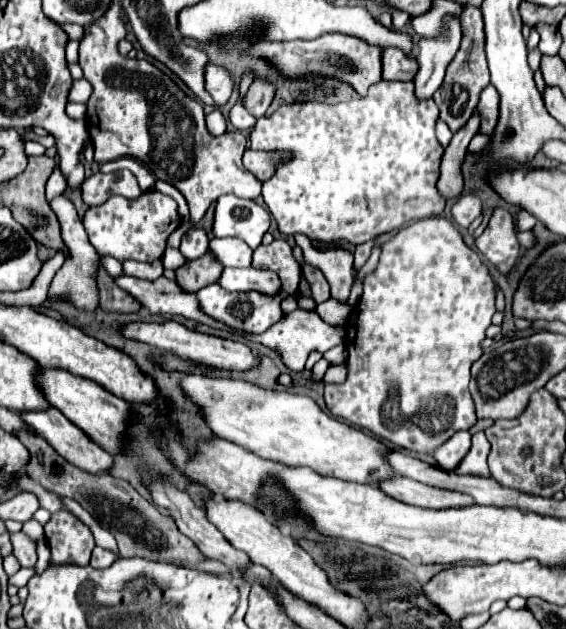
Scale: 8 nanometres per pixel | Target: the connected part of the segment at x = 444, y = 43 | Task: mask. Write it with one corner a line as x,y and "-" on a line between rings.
447,16
445,24
447,24
447,36
439,36
439,40
419,40
417,60
421,68
413,80
415,96
419,100
429,100
435,94
435,90
443,84
449,62
459,50
461,42
459,22

